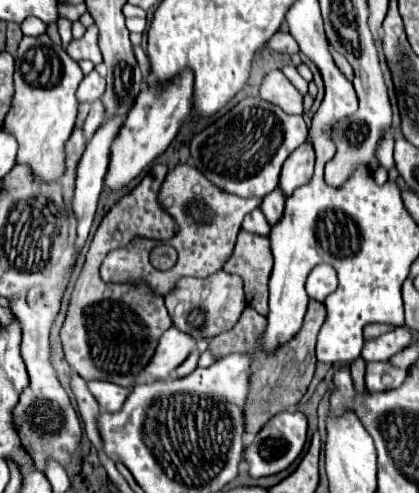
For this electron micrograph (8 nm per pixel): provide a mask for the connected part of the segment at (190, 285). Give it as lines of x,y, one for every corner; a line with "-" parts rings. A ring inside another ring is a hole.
215,272
207,278
181,278
177,288
165,296
165,306
173,320
173,326
181,332
199,338
215,338
221,332
227,332
235,326
241,312
245,310
245,294
243,294
243,280
235,274

